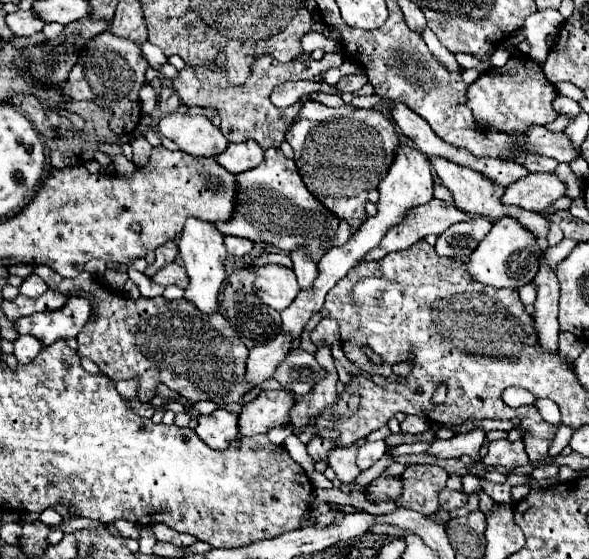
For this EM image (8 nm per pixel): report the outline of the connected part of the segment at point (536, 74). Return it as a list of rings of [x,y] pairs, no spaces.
[[[522,54],[512,56],[502,68],[490,68],[480,74],[480,78],[468,86],[466,106],[472,110],[478,130],[486,128],[516,138],[518,134],[526,134],[532,126],[546,126],[556,120],[558,114],[552,108],[554,98],[556,90],[546,82],[542,68]]]

